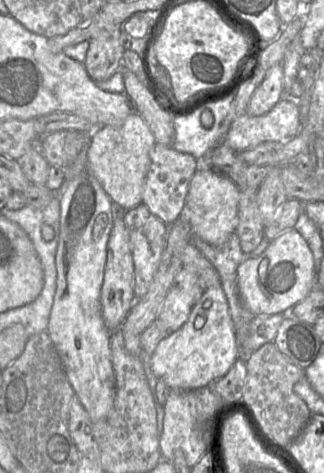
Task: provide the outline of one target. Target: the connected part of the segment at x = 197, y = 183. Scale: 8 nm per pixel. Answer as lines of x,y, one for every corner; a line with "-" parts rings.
201,166
190,180
185,206
178,221
189,222
191,233
213,247
220,247
235,232
241,191
225,175

